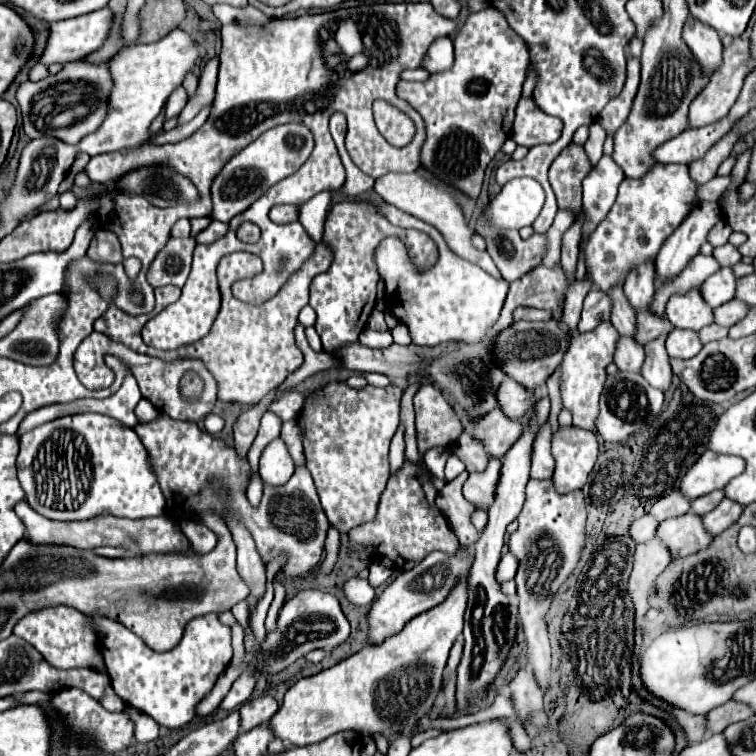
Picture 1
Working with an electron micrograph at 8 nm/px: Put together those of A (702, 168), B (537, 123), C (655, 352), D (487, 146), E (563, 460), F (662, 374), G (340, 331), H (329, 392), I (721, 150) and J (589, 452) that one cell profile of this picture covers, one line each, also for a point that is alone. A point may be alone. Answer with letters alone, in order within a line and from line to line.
A I
B
C F
D
E J
G
H

